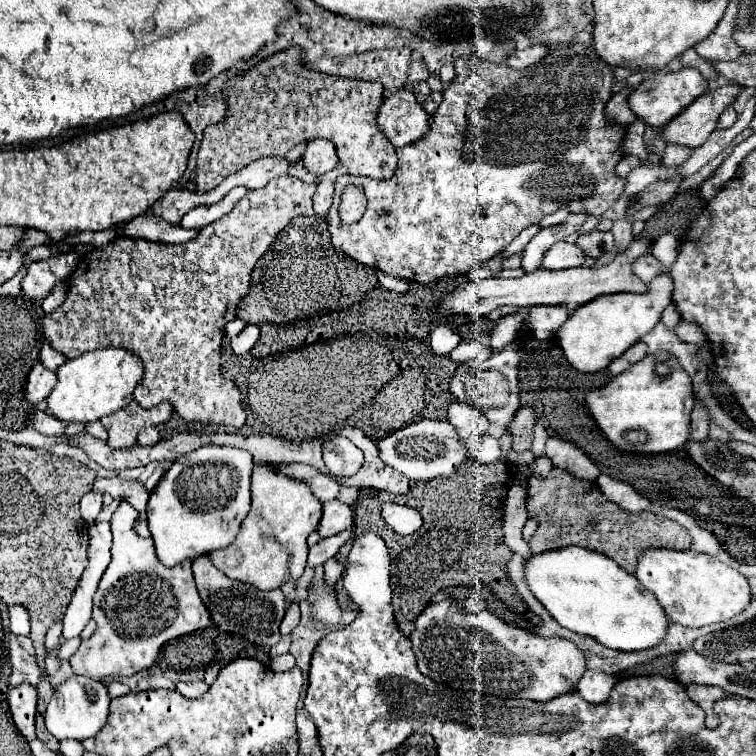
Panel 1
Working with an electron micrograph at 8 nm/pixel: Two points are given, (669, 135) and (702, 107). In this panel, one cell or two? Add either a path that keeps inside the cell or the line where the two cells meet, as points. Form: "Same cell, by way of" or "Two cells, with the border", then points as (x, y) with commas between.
Same cell, by way of (689, 127)

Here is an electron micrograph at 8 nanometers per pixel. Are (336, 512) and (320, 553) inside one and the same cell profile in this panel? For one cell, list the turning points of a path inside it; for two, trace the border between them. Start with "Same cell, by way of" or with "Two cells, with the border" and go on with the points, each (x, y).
Two cells, with the border (322, 539), (340, 534), (343, 530), (349, 529), (351, 524), (355, 522)

